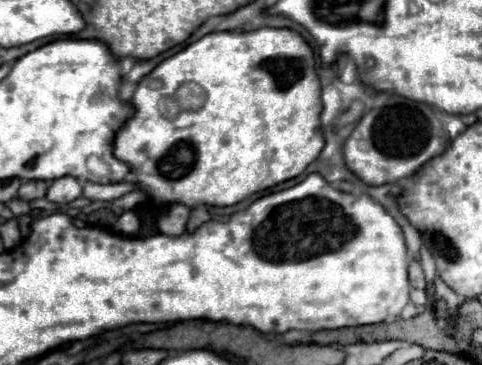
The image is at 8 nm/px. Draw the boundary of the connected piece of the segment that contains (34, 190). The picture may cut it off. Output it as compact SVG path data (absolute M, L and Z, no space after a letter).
M27 180L19 188L19 198L27 200L27 202L31 202L35 198L43 198L47 194L47 188L49 188L47 180Z

